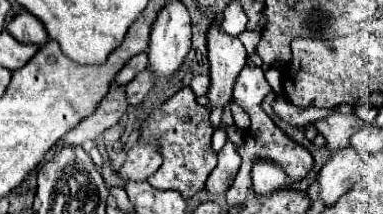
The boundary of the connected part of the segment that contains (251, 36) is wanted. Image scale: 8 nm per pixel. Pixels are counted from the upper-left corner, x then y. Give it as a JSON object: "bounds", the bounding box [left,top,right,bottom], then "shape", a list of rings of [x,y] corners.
{"bounds":[239,31,261,55],"shape":[[[243,31],[239,35],[239,41],[243,41],[243,47],[249,55],[255,51],[255,45],[259,43],[259,37],[261,37],[261,33],[257,33],[257,31]]]}

